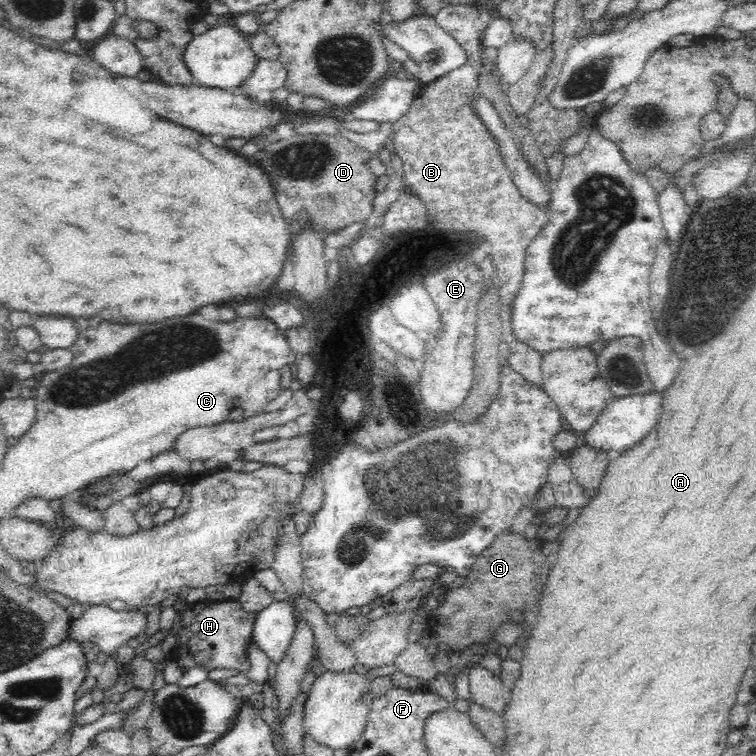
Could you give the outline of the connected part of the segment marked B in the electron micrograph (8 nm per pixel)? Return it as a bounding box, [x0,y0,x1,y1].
[389,2,549,388]

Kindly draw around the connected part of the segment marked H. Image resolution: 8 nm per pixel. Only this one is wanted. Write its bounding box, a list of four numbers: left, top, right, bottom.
[170,600,257,672]

